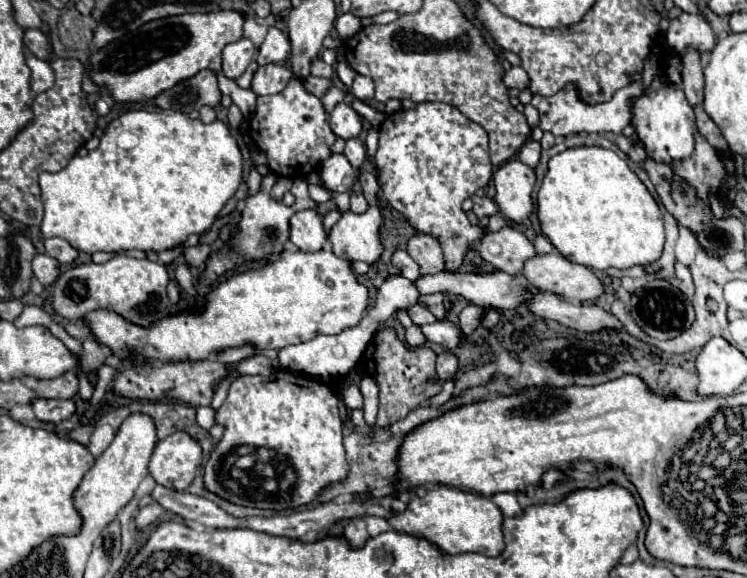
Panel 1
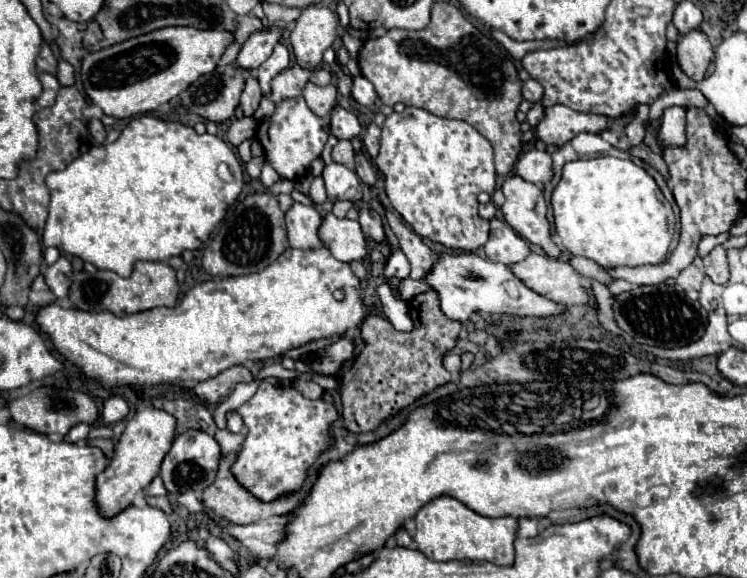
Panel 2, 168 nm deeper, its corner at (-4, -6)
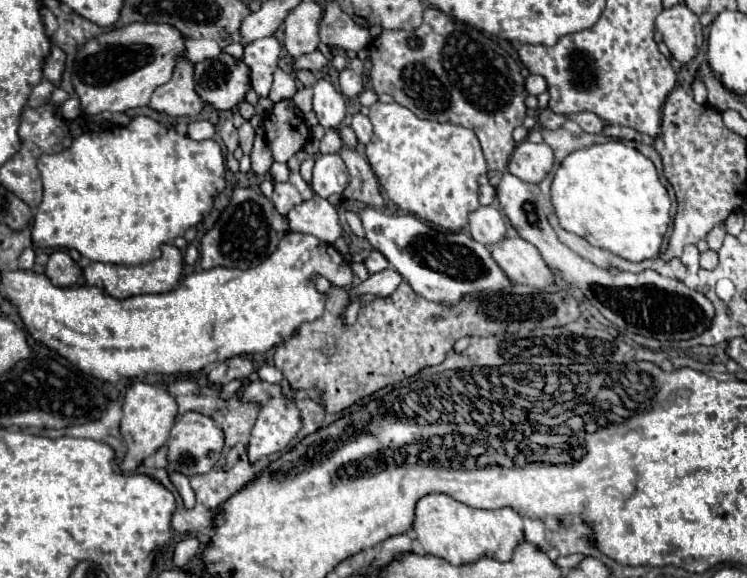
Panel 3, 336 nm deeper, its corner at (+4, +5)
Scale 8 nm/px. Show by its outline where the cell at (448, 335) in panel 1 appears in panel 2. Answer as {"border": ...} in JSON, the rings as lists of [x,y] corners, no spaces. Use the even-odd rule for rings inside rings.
{"border":[[[382,282],[378,288],[376,288],[376,294],[380,298],[380,304],[382,304],[382,310],[386,314],[386,318],[390,320],[390,324],[396,328],[396,330],[412,330],[412,320],[408,316],[408,310],[406,310],[406,302],[396,298],[392,294],[392,288],[388,282]]]}

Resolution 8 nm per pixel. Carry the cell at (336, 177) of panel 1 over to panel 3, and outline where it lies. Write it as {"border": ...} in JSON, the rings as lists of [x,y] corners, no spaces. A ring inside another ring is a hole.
{"border":[[[322,155],[316,159],[312,189],[320,197],[330,197],[332,193],[342,193],[350,181],[350,173],[338,155]]]}

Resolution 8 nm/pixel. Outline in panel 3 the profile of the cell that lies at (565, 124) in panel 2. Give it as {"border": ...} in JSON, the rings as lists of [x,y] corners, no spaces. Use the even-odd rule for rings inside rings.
{"border":[[[546,107],[546,109],[542,109],[542,111],[538,113],[538,125],[544,127],[544,129],[550,129],[550,131],[562,127],[568,119],[570,119],[570,115],[554,113],[554,111],[550,111],[550,107]]]}

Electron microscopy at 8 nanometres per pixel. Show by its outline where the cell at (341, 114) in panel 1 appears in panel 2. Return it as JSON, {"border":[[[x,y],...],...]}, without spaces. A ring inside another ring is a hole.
{"border":[[[342,106],[332,108],[332,112],[330,112],[330,132],[332,132],[332,136],[336,136],[338,140],[342,140],[342,138],[350,140],[350,138],[358,136],[360,130],[362,130],[362,126],[352,112],[344,110]]]}

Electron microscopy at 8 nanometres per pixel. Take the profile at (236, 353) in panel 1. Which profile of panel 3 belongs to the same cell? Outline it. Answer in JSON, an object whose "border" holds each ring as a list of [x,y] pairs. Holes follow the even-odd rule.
{"border":[[[390,267],[390,269],[384,269],[380,273],[374,273],[370,279],[352,287],[348,291],[348,295],[350,295],[350,301],[356,301],[364,293],[372,293],[376,297],[390,297],[402,281],[404,279],[400,277],[400,273],[396,273],[396,269]]]}

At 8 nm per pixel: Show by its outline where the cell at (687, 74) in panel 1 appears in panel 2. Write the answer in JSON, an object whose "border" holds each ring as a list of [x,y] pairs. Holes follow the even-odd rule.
{"border":[[[692,30],[678,38],[678,64],[684,74],[696,82],[704,80],[706,68],[714,58],[712,44],[702,30]]]}

